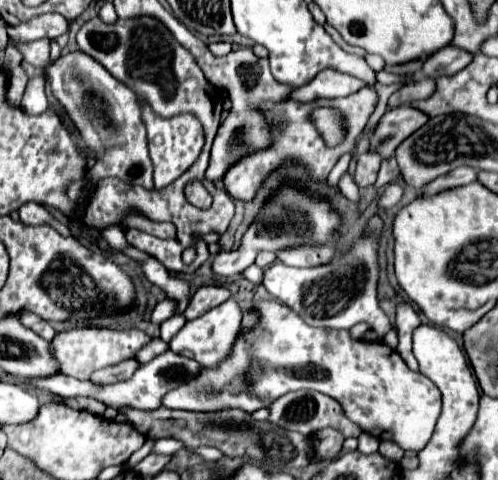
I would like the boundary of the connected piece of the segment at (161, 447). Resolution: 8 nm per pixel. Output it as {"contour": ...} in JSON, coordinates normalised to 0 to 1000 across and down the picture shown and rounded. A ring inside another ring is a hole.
{"contour":[[[333,910],[311,919],[303,944],[321,948],[347,948],[365,933],[369,933],[365,921],[353,915],[341,915],[341,910]]]}

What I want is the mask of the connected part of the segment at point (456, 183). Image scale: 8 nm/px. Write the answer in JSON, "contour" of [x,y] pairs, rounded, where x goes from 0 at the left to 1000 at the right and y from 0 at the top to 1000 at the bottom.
{"contour":[[[924,348],[924,352],[912,352],[904,365],[880,369],[880,373],[871,373],[871,377],[863,377],[859,385],[851,385],[851,390],[839,398],[839,410],[843,410],[843,406],[876,406],[876,402],[884,402],[884,398],[936,385],[936,381],[944,381],[944,377],[952,377],[952,373],[956,373],[956,356],[952,356],[952,352],[944,352],[944,348]]]}

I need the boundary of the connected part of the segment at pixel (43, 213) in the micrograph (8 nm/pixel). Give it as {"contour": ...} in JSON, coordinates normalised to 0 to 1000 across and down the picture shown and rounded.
{"contour":[[[52,423],[48,431],[36,435],[40,444],[40,460],[48,469],[100,469],[108,473],[120,490],[141,490],[141,477],[133,469],[124,469],[104,444],[96,444],[92,431],[80,431],[76,423]]]}

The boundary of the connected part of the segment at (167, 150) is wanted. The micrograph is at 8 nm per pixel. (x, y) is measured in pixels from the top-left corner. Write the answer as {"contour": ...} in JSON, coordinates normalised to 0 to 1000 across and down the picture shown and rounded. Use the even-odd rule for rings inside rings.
{"contour":[[[285,215],[285,248],[293,252],[301,331],[309,340],[309,394],[329,394],[394,340],[394,331],[402,327],[402,315],[410,306],[410,273],[406,273],[402,252],[386,235],[357,240],[345,248],[325,248],[325,244],[301,235],[301,219],[289,219],[289,215]]]}

